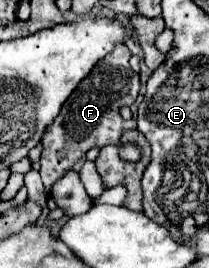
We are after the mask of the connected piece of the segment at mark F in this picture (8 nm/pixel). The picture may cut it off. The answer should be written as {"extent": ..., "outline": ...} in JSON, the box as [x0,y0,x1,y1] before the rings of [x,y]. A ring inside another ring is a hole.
{"extent":[42,46,140,190],"outline":[[[120,46],[104,60],[100,60],[66,100],[58,118],[46,128],[42,136],[42,182],[46,190],[50,190],[50,186],[90,148],[120,144],[122,132],[136,128],[136,122],[128,122],[120,116],[120,108],[132,106],[140,90],[140,76],[128,64],[130,56],[130,50],[126,46]]]}

